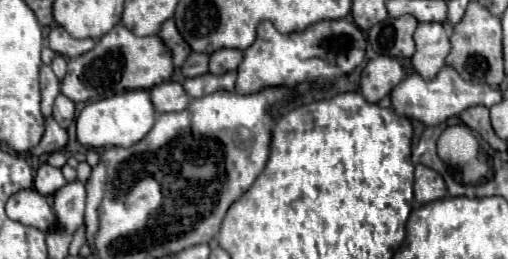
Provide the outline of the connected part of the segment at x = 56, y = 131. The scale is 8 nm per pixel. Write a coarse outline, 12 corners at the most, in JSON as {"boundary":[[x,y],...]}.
{"boundary":[[53,118],[45,120],[45,134],[30,151],[35,156],[63,150],[67,130]]}

